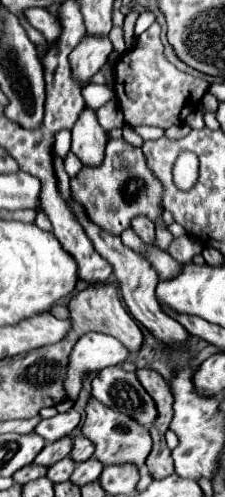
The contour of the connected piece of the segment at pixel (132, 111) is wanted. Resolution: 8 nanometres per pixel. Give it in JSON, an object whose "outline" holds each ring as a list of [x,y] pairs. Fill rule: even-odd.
{"outline":[[[155,22],[137,36],[137,46],[131,52],[121,56],[121,62],[115,64],[115,98],[123,110],[125,122],[131,126],[157,126],[157,128],[171,128],[181,124],[191,110],[195,110],[207,90],[207,82],[203,78],[189,76],[179,72],[173,64],[167,62],[163,56],[163,44],[159,40],[159,24]]]}

